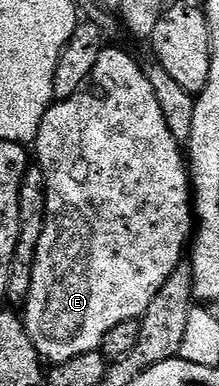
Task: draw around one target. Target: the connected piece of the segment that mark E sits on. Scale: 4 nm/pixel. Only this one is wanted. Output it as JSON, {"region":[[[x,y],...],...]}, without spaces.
{"region":[[[105,46],[102,54],[98,54],[98,62],[94,62],[92,78],[86,87],[74,93],[69,100],[56,100],[42,118],[42,126],[36,135],[34,145],[34,160],[44,175],[44,193],[46,194],[46,218],[44,229],[38,238],[36,260],[32,264],[32,281],[30,294],[22,305],[22,319],[28,336],[34,342],[41,361],[49,365],[61,364],[78,354],[86,354],[99,349],[102,338],[118,322],[139,320],[143,316],[146,306],[154,302],[154,295],[166,282],[170,274],[181,263],[186,245],[190,240],[190,233],[194,228],[192,214],[192,194],[188,186],[188,166],[182,146],[170,134],[170,126],[166,126],[166,118],[162,118],[162,106],[158,106],[158,98],[154,98],[154,90],[150,81],[146,79],[141,61],[135,60],[128,52],[120,48]]]}

